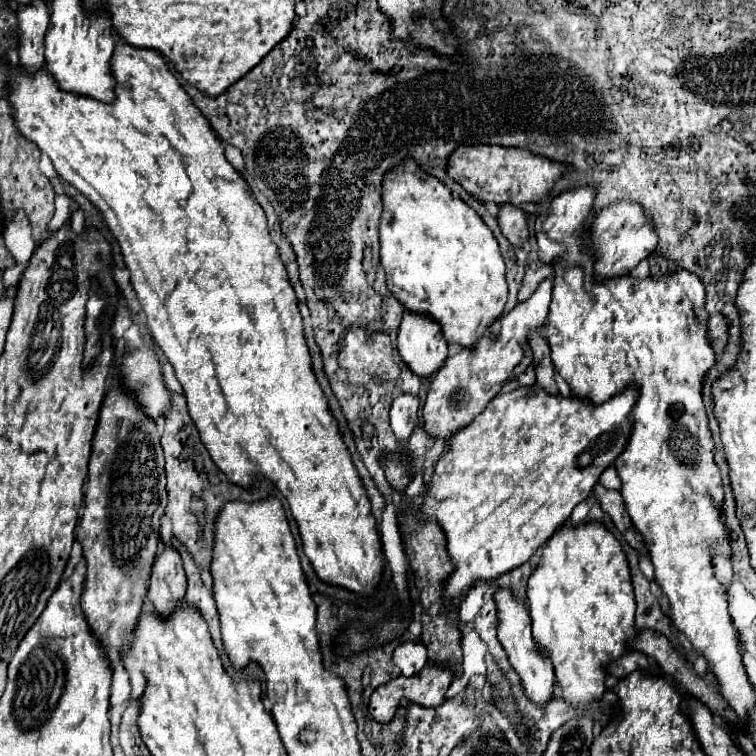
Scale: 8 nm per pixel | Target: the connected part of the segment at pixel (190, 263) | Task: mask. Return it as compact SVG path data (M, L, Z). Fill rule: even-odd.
M119 43L111 57L111 71L117 81L115 85L115 99L113 103L99 103L97 99L75 95L69 91L61 91L55 83L55 77L45 71L39 71L39 75L27 75L19 67L7 67L7 87L11 87L11 109L15 111L15 127L19 127L19 133L25 139L31 139L43 153L49 155L53 161L55 171L59 177L73 187L77 187L95 207L101 209L105 223L113 237L121 245L123 259L127 263L127 269L131 271L131 285L139 295L139 301L147 313L147 323L151 327L151 333L157 341L157 345L165 351L171 365L175 367L177 379L185 391L189 415L203 439L203 445L207 447L213 463L219 467L219 471L225 473L225 477L231 483L239 483L241 487L249 487L255 475L265 475L271 479L277 489L285 495L289 501L289 509L293 519L299 525L299 533L303 539L303 551L309 557L313 569L317 571L319 579L325 583L341 585L355 593L373 593L375 585L379 583L381 569L383 569L383 555L381 555L381 543L375 529L375 519L371 515L371 503L369 497L361 485L361 479L353 467L351 455L341 439L341 433L337 429L337 423L333 415L329 413L325 395L311 371L311 357L309 349L303 337L303 323L297 309L297 297L289 283L285 265L277 253L277 245L269 237L267 219L261 209L261 205L251 197L251 189L247 181L239 175L239 171L225 159L223 145L217 139L215 131L211 129L209 121L203 117L203 113L193 105L187 91L179 85L175 75L171 75L163 55L155 49L139 49L127 43Z

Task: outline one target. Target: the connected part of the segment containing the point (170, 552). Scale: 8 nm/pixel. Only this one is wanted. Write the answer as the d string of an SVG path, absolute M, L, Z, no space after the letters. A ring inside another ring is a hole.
M163 545L151 569L147 599L155 605L157 613L169 615L175 605L183 601L185 585L187 581L179 551L173 545Z

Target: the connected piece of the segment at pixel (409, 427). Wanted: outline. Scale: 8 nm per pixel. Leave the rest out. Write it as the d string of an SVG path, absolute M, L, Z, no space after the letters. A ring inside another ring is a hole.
M403 393L395 399L391 405L391 429L395 433L395 439L399 443L407 441L413 433L415 419L417 419L417 409L419 409L419 397Z

